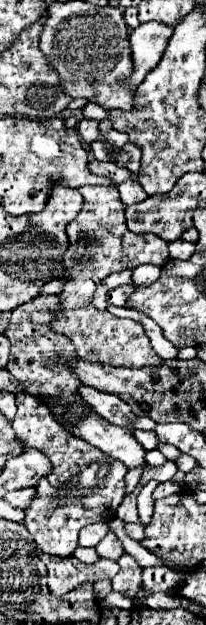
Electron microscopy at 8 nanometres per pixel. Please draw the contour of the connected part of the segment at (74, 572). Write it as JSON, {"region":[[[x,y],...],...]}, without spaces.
{"region":[[[43,555],[43,563],[47,565],[47,579],[49,579],[49,591],[55,597],[61,597],[81,585],[83,581],[95,583],[97,579],[113,579],[119,571],[117,561],[111,559],[99,559],[93,565],[81,563],[75,557],[53,557],[53,555]]]}

